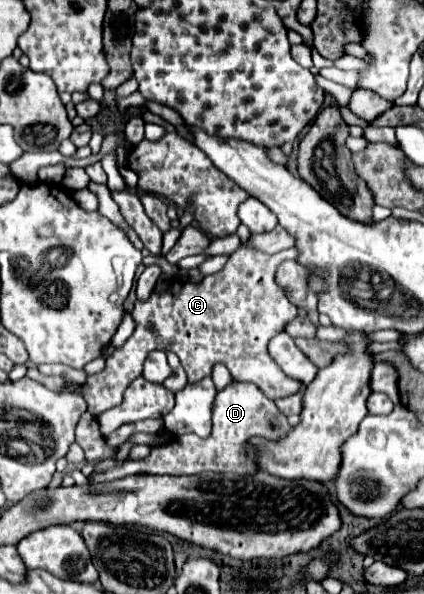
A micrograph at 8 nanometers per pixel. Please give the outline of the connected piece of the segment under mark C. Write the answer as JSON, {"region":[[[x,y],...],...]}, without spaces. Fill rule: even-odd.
{"region":[[[240,225],[236,233],[242,243],[230,255],[224,269],[204,277],[198,285],[170,281],[162,295],[152,293],[148,301],[136,301],[130,313],[136,321],[136,331],[106,359],[102,373],[88,375],[86,383],[80,385],[80,395],[88,403],[88,413],[100,415],[120,405],[126,387],[142,375],[142,363],[154,349],[176,353],[190,383],[196,383],[202,375],[210,375],[212,365],[220,361],[230,369],[234,379],[258,385],[270,399],[282,399],[302,389],[302,383],[288,377],[266,351],[272,333],[284,331],[284,325],[298,315],[298,309],[274,283],[276,265],[280,261],[296,260],[298,251],[291,248],[266,255],[246,247],[250,237],[246,225]]]}

